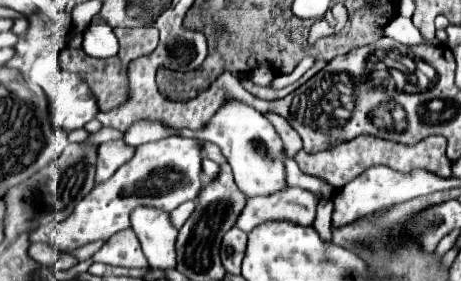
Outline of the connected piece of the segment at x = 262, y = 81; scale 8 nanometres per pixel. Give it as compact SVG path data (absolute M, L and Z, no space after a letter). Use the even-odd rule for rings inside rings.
M262 65L262 67L258 67L256 71L252 71L250 73L250 79L256 83L256 85L268 85L272 79L274 79L274 71L270 69L270 65Z

